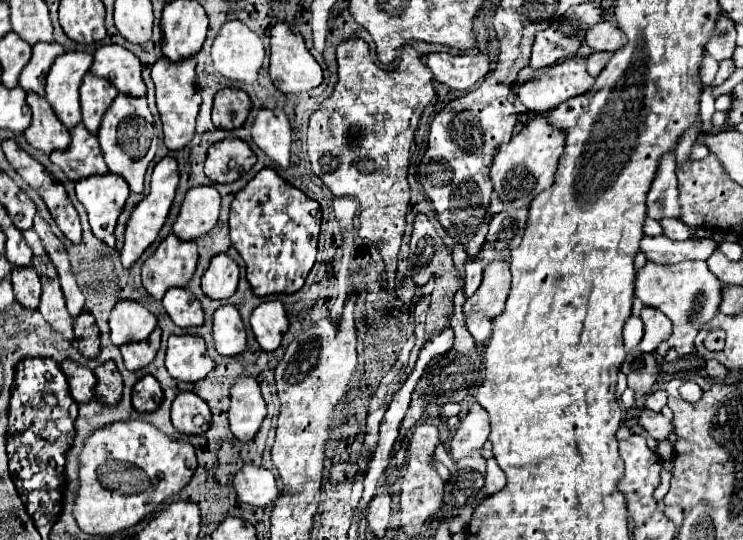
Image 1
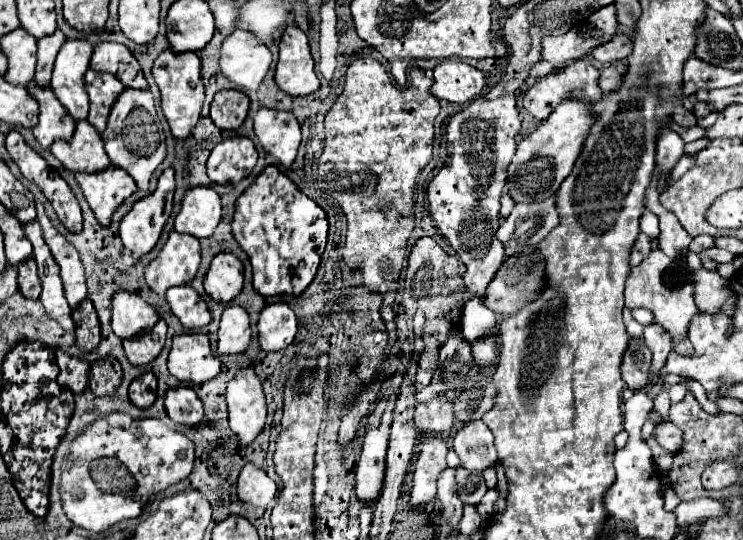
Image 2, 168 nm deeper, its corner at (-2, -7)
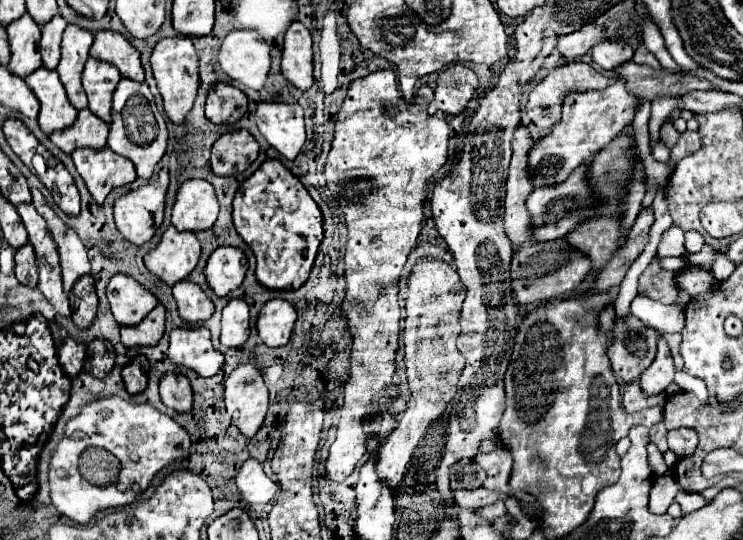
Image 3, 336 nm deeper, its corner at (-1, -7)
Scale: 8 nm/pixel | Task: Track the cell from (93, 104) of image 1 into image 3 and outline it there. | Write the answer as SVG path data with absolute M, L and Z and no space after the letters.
M93 57L85 63L83 89L85 89L87 97L89 97L89 111L95 113L105 123L111 123L111 97L113 97L113 91L115 91L119 81L121 81L119 71L115 67L109 67L109 63L101 63L99 59L93 59Z

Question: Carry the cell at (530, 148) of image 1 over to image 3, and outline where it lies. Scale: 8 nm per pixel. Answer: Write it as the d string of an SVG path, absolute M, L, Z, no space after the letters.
M615 79L603 91L583 91L583 93L569 93L561 107L561 119L553 125L553 129L535 141L527 155L527 167L531 175L533 187L555 185L565 181L579 165L587 163L605 143L631 125L635 113L637 99L627 93L621 79Z

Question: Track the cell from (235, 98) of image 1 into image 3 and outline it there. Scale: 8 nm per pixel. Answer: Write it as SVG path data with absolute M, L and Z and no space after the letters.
M217 83L211 87L205 115L215 125L233 125L247 113L247 97L241 89Z

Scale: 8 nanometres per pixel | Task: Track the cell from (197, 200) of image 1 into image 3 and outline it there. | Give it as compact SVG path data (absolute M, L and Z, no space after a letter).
M189 179L179 187L173 205L173 227L177 231L205 231L211 229L219 213L215 189L209 181Z

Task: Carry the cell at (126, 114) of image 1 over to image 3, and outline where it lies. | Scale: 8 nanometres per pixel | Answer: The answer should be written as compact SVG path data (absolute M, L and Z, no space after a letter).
M121 79L117 91L113 95L113 109L111 109L111 127L107 137L107 147L117 155L129 159L135 165L137 177L149 179L153 175L155 165L161 161L165 147L167 147L167 125L163 115L159 113L153 95L147 83L133 83L131 79Z

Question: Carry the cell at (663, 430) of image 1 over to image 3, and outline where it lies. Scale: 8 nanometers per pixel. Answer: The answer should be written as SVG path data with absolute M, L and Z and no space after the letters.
M691 427L671 429L667 433L667 443L677 457L685 457L685 455L691 455L697 447L697 433Z

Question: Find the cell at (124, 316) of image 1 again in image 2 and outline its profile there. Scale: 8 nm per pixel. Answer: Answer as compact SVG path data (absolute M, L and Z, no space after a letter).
M116 291L112 295L112 329L120 339L132 339L150 331L158 313L140 295L130 291Z

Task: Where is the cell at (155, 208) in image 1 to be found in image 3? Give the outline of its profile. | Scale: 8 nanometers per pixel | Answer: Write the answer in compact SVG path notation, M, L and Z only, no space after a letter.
M163 169L157 181L139 187L115 201L115 225L129 243L143 245L151 241L163 221L167 187L169 173Z

